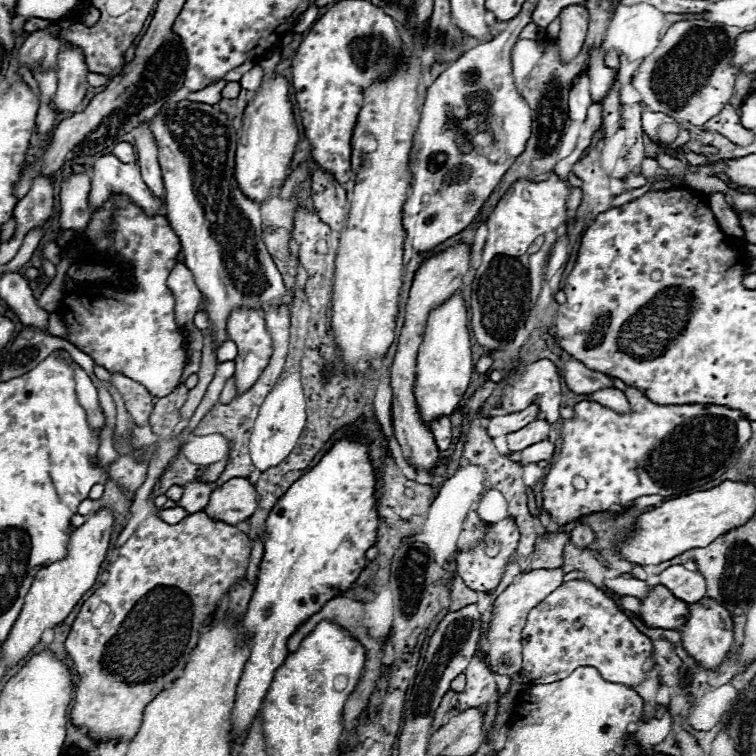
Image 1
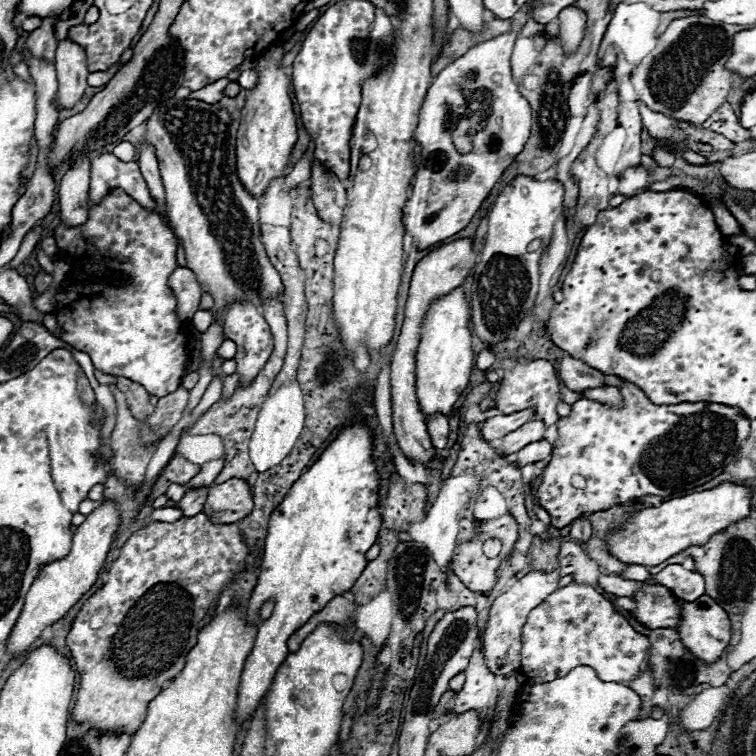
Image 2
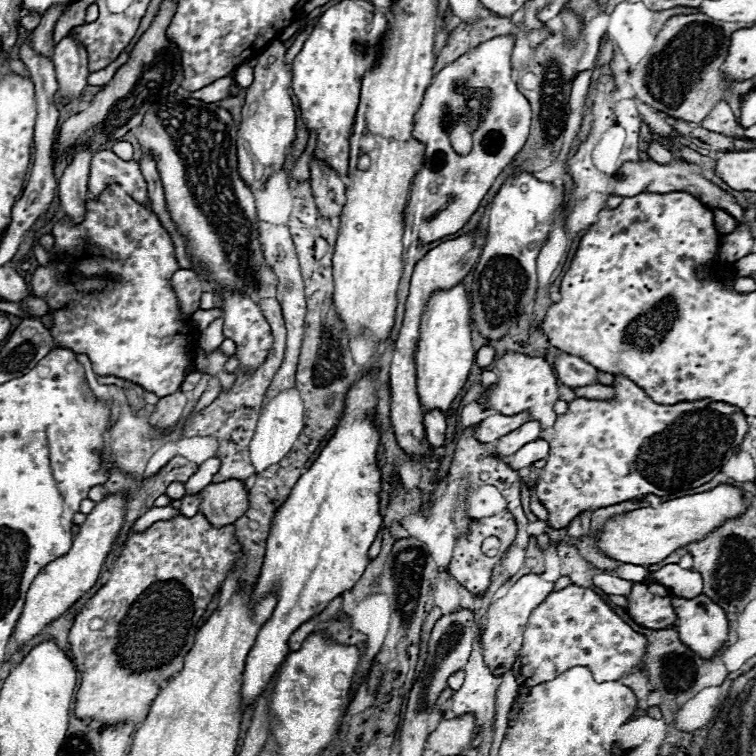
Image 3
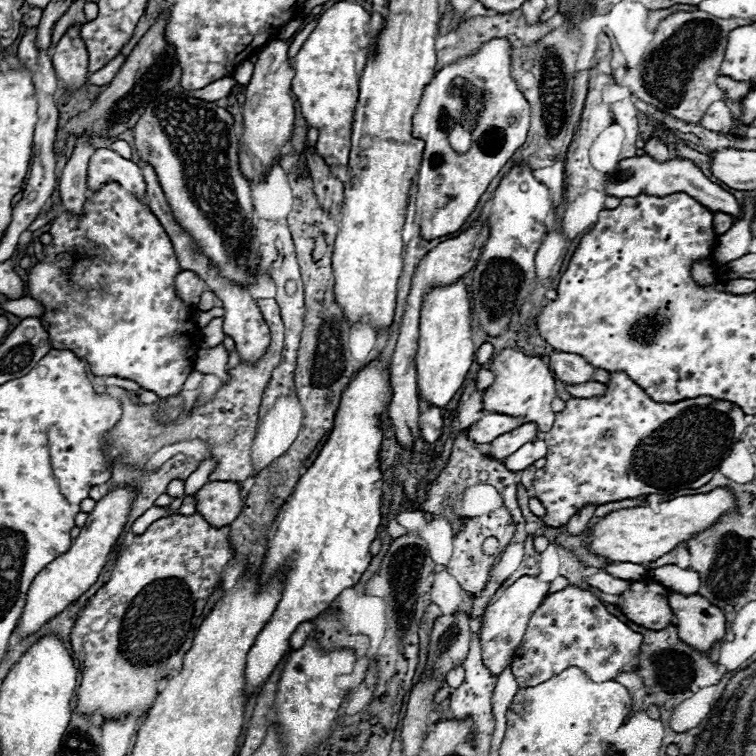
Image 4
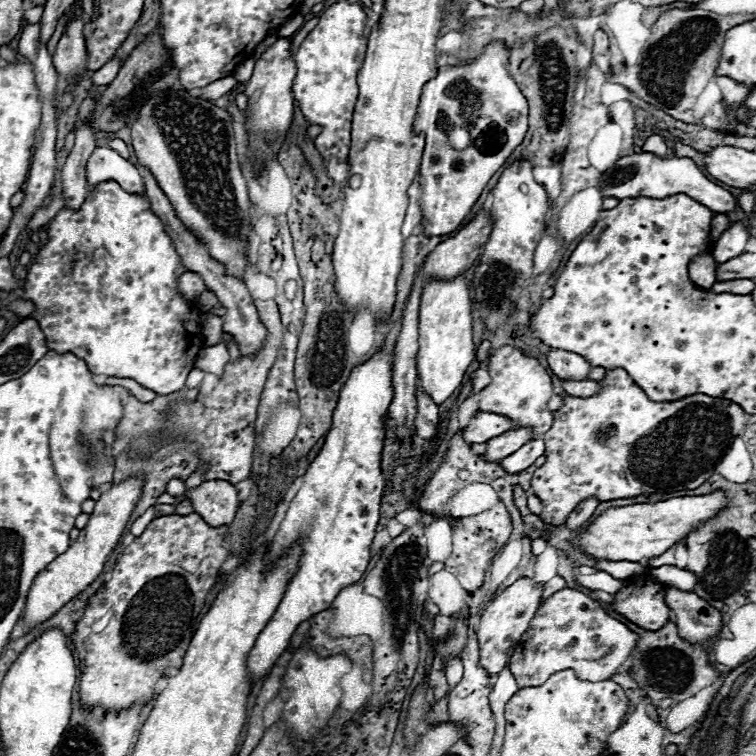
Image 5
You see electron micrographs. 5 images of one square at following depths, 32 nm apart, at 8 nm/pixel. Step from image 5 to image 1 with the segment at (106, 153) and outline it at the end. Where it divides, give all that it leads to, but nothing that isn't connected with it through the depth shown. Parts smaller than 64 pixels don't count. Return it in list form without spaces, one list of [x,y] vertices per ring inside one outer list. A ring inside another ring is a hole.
[[[104,154],[92,166],[92,188],[88,196],[90,206],[100,208],[116,192],[130,196],[130,200],[148,216],[164,214],[162,200],[154,198],[154,194],[142,182],[138,164],[124,164],[114,154]]]

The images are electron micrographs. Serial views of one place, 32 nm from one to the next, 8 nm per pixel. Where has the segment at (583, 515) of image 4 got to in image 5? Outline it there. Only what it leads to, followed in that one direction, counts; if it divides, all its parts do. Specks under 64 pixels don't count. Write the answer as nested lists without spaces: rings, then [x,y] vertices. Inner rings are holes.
[[[586,498],[586,500],[582,500],[582,502],[570,512],[570,516],[568,516],[568,520],[566,520],[566,526],[568,526],[570,530],[582,530],[584,524],[592,518],[592,514],[594,514],[594,510],[596,510],[598,504],[600,504],[600,502],[598,502],[596,498]]]

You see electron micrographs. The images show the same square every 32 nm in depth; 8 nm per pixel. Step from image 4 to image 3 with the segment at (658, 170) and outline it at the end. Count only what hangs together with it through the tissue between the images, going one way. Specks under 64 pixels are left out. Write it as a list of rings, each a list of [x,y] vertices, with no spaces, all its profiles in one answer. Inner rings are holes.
[[[634,160],[634,162],[624,162],[622,168],[614,174],[614,188],[612,188],[612,194],[614,196],[638,196],[640,192],[650,192],[650,194],[666,194],[666,192],[688,192],[692,194],[694,198],[698,198],[702,204],[706,204],[708,208],[720,208],[720,210],[726,210],[728,214],[732,214],[738,222],[744,222],[746,216],[744,216],[744,208],[736,202],[734,196],[730,196],[728,192],[724,192],[722,188],[718,188],[716,184],[712,184],[710,180],[706,180],[702,174],[694,172],[692,170],[692,164],[682,160],[674,160],[670,164],[658,164],[654,160]]]

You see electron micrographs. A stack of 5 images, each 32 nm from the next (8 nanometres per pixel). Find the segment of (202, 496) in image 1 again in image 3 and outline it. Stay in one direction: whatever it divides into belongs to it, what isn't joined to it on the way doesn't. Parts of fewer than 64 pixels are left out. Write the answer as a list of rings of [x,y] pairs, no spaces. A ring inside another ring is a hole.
[[[186,494],[182,498],[180,514],[182,516],[194,516],[194,514],[198,514],[198,508],[200,508],[200,496],[198,494]]]

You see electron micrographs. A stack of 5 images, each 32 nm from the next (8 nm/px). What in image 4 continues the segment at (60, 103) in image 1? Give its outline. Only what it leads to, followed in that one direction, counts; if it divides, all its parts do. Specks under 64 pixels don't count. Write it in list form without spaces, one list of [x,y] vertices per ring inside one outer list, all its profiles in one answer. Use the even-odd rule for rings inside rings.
[[[82,24],[70,26],[52,54],[54,68],[66,92],[78,90],[88,74],[88,52],[84,40],[80,38],[80,26]]]

